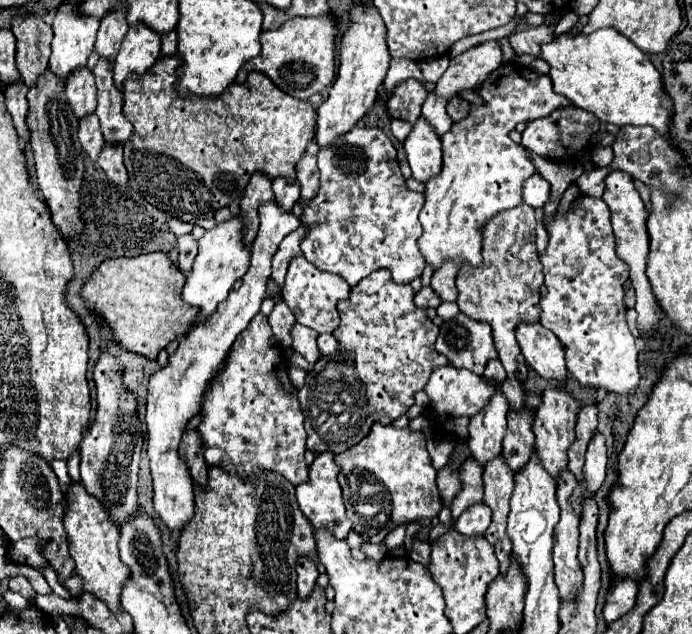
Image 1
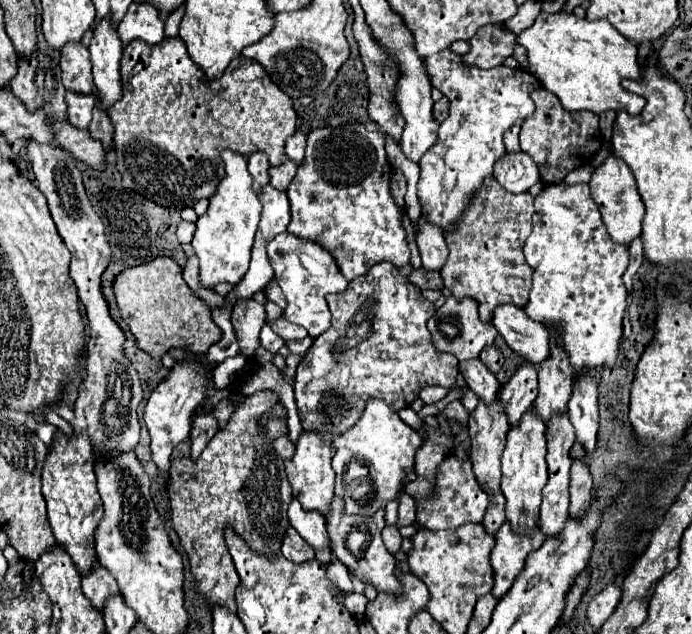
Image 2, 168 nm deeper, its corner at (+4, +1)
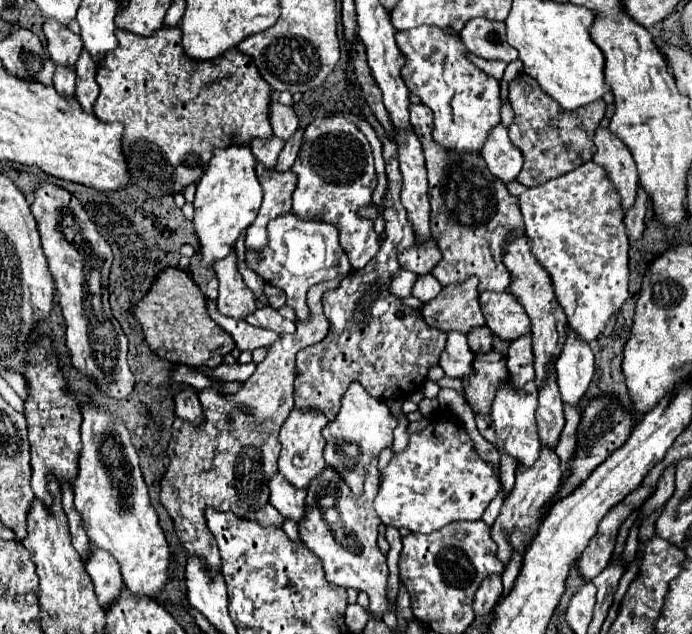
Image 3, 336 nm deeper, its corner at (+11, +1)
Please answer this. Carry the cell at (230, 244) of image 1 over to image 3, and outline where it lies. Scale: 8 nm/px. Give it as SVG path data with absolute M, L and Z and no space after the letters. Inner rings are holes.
M229 145L227 149L217 149L213 153L213 159L209 161L207 171L197 183L195 193L195 229L201 243L201 257L203 263L215 263L223 257L227 257L241 235L257 217L257 211L263 201L263 189L257 181L255 173L257 159L253 157L249 145Z

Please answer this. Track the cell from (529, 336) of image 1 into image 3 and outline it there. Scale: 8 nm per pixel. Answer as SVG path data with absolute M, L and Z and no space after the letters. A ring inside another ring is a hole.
M481 293L481 311L485 315L487 327L505 341L515 341L517 337L529 333L531 323L521 303L513 293Z

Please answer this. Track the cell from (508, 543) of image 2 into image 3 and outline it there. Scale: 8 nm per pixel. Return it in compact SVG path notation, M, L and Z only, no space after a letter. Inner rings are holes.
M543 445L537 465L531 465L529 469L521 469L521 465L517 465L515 487L513 487L511 495L505 499L505 503L501 507L501 515L497 517L495 525L491 527L491 537L497 543L497 557L503 561L503 565L507 565L511 561L513 551L523 553L527 543L535 537L537 527L541 523L543 505L547 501L551 501L551 497L559 491L559 483L561 483L561 475L563 475L559 463L561 461L555 455L555 451L545 449L545 445Z

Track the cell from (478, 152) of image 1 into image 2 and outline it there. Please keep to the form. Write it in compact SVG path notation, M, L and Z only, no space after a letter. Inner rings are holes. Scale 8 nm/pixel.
M450 49L440 51L438 55L432 55L426 59L430 75L430 81L436 89L440 89L450 99L450 113L440 123L438 129L438 143L428 149L428 153L422 157L420 163L420 179L418 179L418 199L422 205L422 213L430 225L440 227L444 233L456 231L456 221L464 213L464 209L472 203L472 195L480 189L484 179L492 177L492 169L500 157L504 157L504 145L502 145L502 131L508 131L518 119L528 119L535 111L535 104L530 97L532 91L540 87L536 77L528 75L526 69L510 69L506 65L494 67L494 69L478 69L478 67L466 67L460 61L460 55L452 53Z

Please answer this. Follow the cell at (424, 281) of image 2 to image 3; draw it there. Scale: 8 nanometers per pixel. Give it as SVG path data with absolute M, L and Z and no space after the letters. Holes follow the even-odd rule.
M429 239L429 245L413 245L409 249L403 249L399 253L399 265L403 269L409 269L417 275L431 273L431 269L441 261L441 253L437 249L437 243Z

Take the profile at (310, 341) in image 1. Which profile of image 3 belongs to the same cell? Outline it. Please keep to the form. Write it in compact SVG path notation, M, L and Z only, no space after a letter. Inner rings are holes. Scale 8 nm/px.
M265 305L265 307L259 307L257 311L249 313L249 317L245 317L245 321L253 327L263 327L263 329L271 329L279 335L283 333L295 333L295 323L293 321L287 321L283 319L273 307Z

